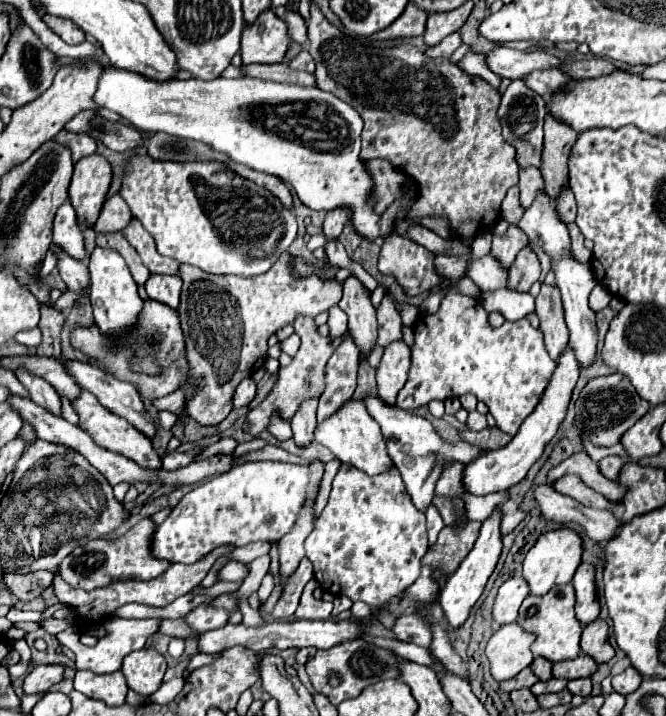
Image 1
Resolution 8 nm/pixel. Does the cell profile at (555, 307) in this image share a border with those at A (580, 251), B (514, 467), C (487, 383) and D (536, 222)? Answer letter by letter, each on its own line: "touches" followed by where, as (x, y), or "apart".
A: apart
B: touches (562, 352)
C: touches (544, 345)
D: touches (564, 313)

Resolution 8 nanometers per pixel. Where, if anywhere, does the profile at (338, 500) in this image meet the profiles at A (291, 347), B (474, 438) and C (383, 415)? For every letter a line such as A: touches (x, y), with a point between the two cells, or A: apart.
A: apart
B: apart
C: touches (407, 489)

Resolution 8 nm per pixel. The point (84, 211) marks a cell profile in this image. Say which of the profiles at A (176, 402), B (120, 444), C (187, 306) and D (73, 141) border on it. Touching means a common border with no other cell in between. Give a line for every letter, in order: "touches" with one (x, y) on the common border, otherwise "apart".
A: apart
B: apart
C: apart
D: touches (84, 157)

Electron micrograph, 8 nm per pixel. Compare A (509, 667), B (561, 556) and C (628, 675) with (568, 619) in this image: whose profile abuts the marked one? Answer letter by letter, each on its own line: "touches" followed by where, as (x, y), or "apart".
A: touches (529, 633)
B: touches (549, 590)
C: apart

